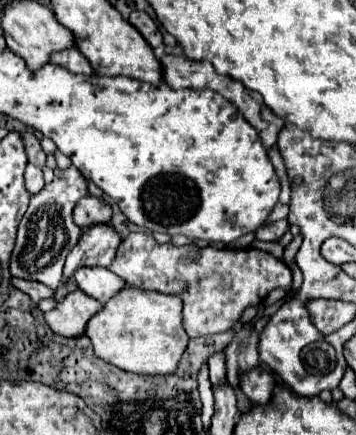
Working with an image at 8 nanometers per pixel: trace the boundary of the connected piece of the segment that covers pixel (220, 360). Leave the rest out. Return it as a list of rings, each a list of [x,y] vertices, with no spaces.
[[[218,353],[216,357],[212,357],[212,361],[208,363],[210,369],[210,381],[212,385],[218,385],[226,379],[226,365],[224,365],[224,353]]]

